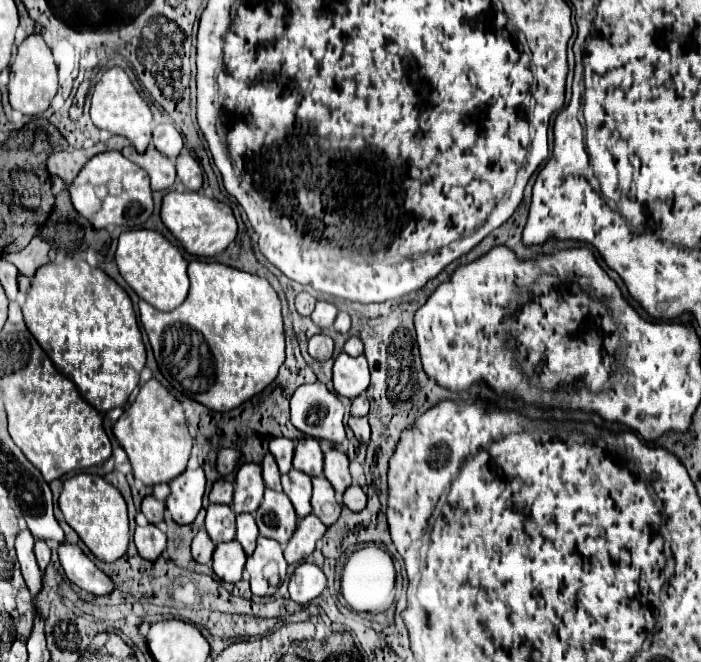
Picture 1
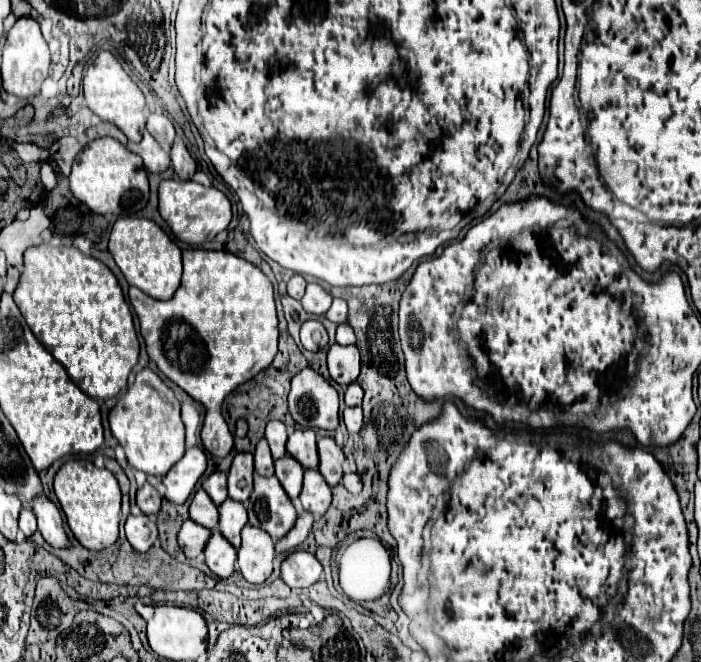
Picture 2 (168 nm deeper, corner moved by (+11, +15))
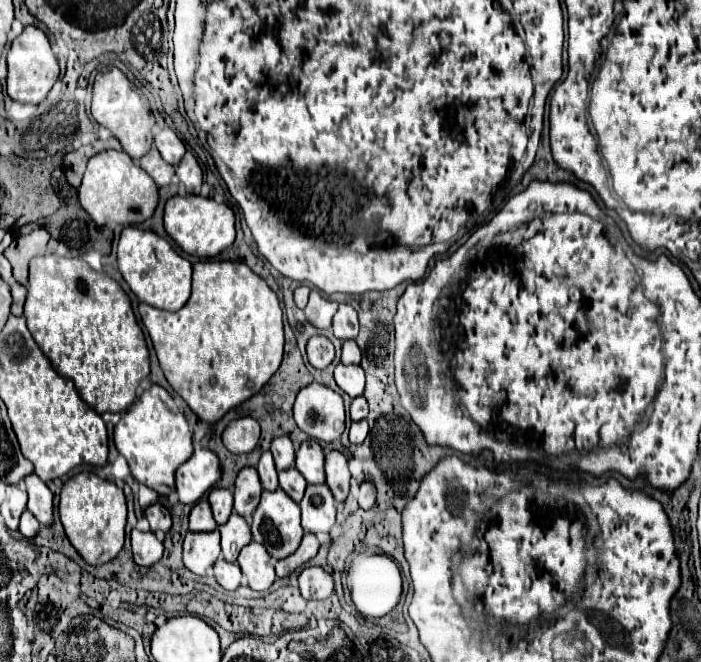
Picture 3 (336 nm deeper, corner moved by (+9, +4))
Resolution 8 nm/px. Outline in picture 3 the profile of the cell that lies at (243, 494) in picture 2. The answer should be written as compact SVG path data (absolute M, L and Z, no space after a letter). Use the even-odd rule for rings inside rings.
M245 466L235 480L235 512L243 518L251 518L253 510L259 504L261 492L263 488L257 470L253 466Z

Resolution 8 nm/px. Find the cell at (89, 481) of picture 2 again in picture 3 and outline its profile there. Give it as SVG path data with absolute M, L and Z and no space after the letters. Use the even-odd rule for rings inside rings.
M81 472L63 484L59 518L63 522L69 542L91 566L101 566L113 560L123 548L125 518L127 518L125 494L113 482L103 480L93 472Z

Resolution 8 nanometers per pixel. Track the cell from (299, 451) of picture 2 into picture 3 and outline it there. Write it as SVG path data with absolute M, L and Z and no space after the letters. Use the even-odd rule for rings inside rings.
M307 440L299 446L295 468L305 476L309 484L323 484L325 472L323 472L323 448L317 440Z

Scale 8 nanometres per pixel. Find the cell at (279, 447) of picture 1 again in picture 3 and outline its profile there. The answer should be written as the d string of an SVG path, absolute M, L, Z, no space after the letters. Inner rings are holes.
M279 436L271 442L271 454L275 458L275 466L277 470L287 470L289 466L293 466L295 462L295 450L293 450L293 444L287 436Z

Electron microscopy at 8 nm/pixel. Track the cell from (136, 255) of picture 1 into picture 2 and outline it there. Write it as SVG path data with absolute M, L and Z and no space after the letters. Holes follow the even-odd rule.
M121 217L113 225L109 251L129 285L135 285L153 299L171 299L181 283L181 249L151 219Z

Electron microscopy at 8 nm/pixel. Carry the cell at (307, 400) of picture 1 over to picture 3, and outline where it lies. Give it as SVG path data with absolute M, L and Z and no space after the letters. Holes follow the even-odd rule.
M311 382L301 388L293 404L297 426L311 438L321 442L339 440L345 430L345 408L341 394Z

